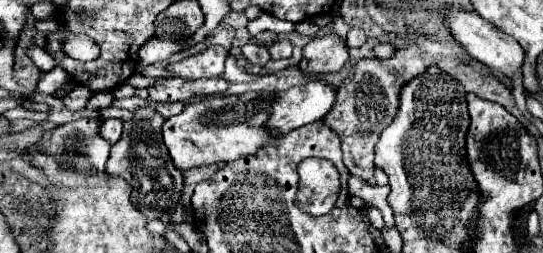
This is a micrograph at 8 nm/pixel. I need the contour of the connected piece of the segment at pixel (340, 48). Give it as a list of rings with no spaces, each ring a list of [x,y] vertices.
[[[325,35],[321,39],[313,39],[303,47],[301,71],[309,75],[325,75],[335,73],[347,61],[347,47],[345,41],[335,35]]]

